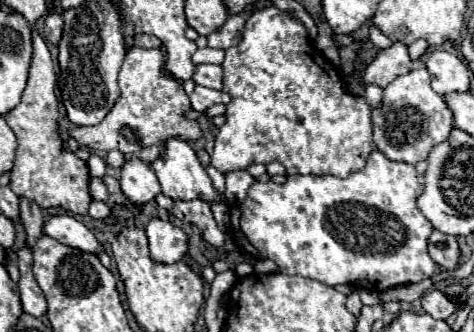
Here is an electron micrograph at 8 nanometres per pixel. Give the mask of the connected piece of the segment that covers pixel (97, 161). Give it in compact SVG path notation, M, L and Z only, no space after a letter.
M91 157L89 161L87 161L87 165L89 165L89 171L91 171L91 177L99 177L99 179L103 179L105 177L105 161L101 159L101 157Z

